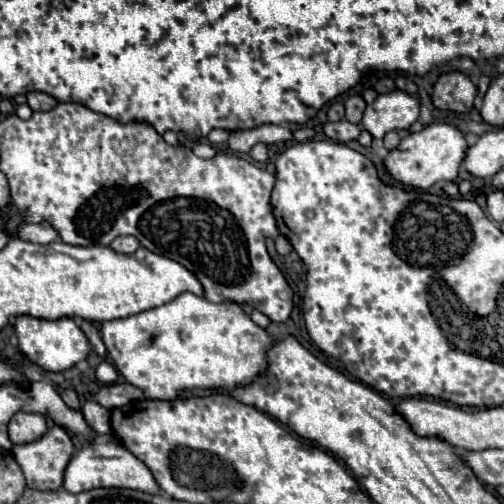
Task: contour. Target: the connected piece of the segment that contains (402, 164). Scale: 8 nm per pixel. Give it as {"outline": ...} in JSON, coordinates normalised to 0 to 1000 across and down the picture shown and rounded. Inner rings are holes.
{"outline":[[[857,244],[829,264],[813,264],[810,272],[802,272],[794,288],[770,304],[762,327],[774,347],[794,363],[829,375],[849,375],[869,359],[905,359],[909,335],[925,312],[925,296],[925,272],[909,252],[889,244]]]}

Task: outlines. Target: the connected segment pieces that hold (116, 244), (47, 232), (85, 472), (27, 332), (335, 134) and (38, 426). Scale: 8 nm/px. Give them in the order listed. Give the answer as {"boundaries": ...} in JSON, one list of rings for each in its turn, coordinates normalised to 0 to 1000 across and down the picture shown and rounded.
{"boundaries":[[[[246,466],[246,470],[230,470],[230,474],[218,482],[218,490],[222,490],[226,498],[234,498],[234,502],[266,502],[266,498],[278,490],[278,482],[274,482],[274,474],[262,470],[262,466]]],[[[48,442],[40,450],[40,458],[24,462],[20,470],[40,470],[40,474],[52,474],[52,478],[63,478],[63,482],[103,482],[103,478],[119,474],[115,458],[99,442],[75,442],[75,446]]],[[[222,859],[187,863],[183,875],[171,875],[163,891],[143,903],[127,935],[123,966],[135,978],[163,978],[171,970],[190,970],[190,966],[250,966],[306,982],[317,978],[313,962],[306,962],[306,946],[298,946],[298,931],[290,931],[290,923],[282,923],[282,915],[274,915],[262,899],[250,899],[250,891],[242,891],[242,883],[226,875]]],[[[40,625],[32,633],[32,665],[36,665],[36,692],[71,724],[79,724],[87,736],[127,736],[147,728],[155,716],[171,712],[179,700],[179,681],[163,653],[147,641],[139,629],[123,629],[111,637],[91,637],[91,633],[71,633],[60,625]]],[[[687,236],[663,240],[663,244],[651,240],[651,244],[639,252],[639,260],[643,260],[647,272],[655,272],[659,280],[671,280],[671,284],[690,284],[690,280],[698,280],[698,276],[710,276],[710,268],[714,268],[710,248],[687,240]]],[[[36,815],[16,839],[20,875],[32,883],[44,883],[52,875],[71,875],[75,867],[83,867],[83,859],[91,859],[91,851],[95,847],[91,847],[87,823],[75,823],[75,819]]]]}

